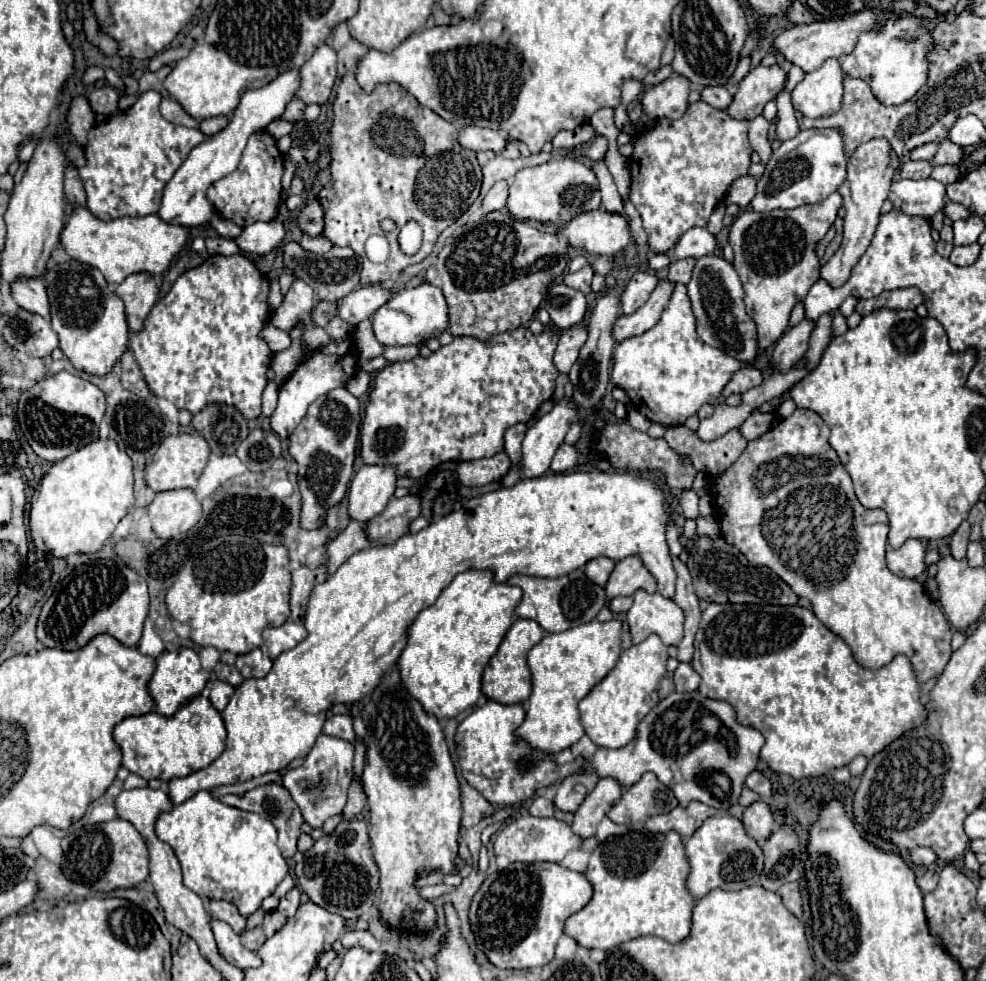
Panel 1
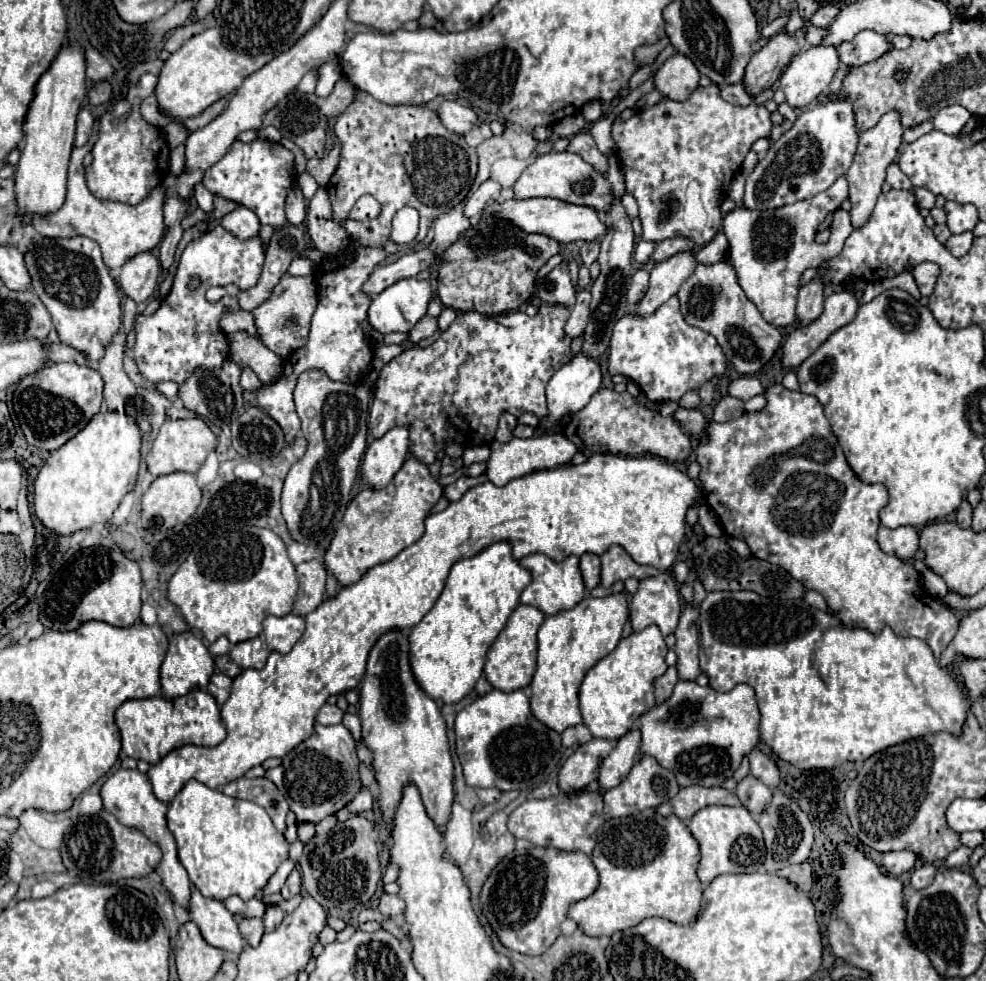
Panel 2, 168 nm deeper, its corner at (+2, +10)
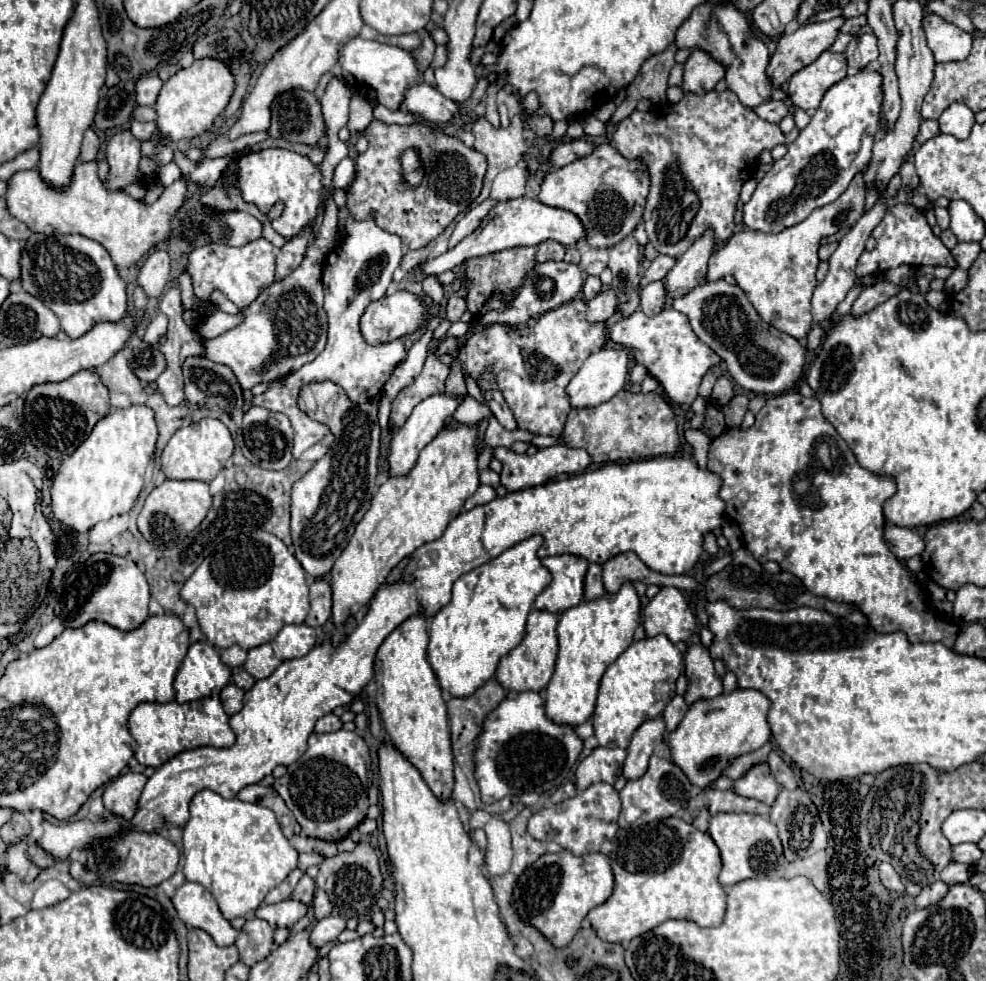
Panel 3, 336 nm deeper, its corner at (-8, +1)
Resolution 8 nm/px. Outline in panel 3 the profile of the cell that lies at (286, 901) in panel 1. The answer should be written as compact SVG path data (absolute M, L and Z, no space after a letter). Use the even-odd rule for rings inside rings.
M303 875L303 877L299 879L295 891L293 891L293 899L295 899L295 901L303 901L305 905L311 905L313 895L315 895L315 881L313 881L311 877Z

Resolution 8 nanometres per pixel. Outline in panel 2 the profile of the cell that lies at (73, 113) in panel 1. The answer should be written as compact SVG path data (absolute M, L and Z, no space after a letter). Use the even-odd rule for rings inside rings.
M81 110L77 116L77 134L75 134L75 146L83 146L89 136L91 136L91 128L93 128L93 116L89 110Z

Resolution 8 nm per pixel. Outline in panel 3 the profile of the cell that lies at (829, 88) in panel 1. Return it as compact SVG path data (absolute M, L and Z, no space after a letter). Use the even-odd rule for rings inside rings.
M825 51L817 61L797 71L789 81L789 97L795 107L803 111L813 111L819 107L823 93L847 75L847 61L843 53Z

